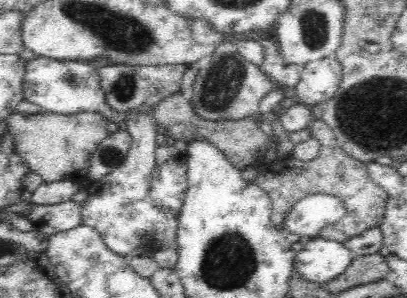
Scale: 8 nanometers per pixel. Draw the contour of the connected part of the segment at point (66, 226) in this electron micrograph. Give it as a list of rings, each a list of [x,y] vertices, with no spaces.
[[[74,200],[60,202],[50,206],[35,204],[33,221],[36,230],[42,230],[48,237],[80,226],[82,206]]]

